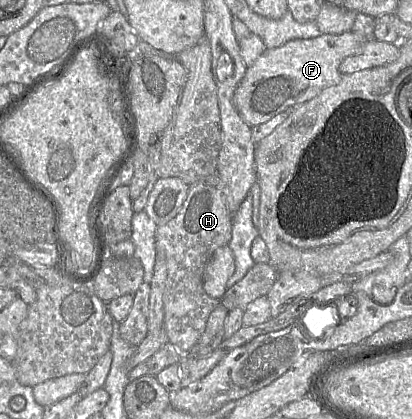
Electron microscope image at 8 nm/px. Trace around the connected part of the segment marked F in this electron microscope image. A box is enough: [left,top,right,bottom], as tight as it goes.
[233,30,370,127]

